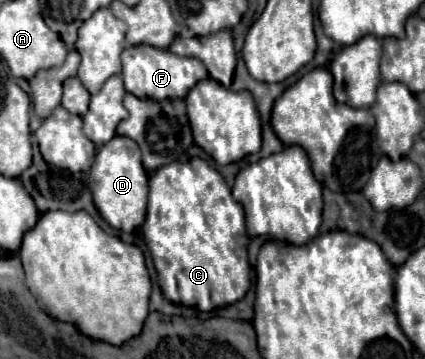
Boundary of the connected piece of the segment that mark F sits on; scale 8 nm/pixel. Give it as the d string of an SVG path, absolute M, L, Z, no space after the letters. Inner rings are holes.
M137 45L129 47L121 55L123 61L123 83L129 93L141 99L183 99L187 91L201 79L205 79L209 73L205 73L205 65L197 59L187 59L187 57L177 57L167 49L157 49L151 45Z

